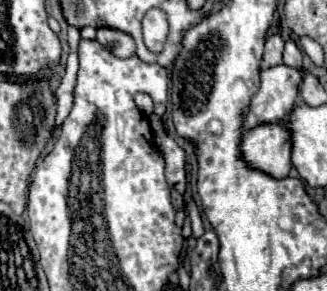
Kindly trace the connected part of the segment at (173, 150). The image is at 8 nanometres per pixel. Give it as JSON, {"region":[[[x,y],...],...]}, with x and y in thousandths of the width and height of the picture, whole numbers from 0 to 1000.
{"region":[[[459,392],[453,412],[459,412],[465,447],[471,447],[471,488],[508,550],[508,625],[520,632],[526,653],[538,653],[563,674],[563,660],[569,660],[569,529],[508,460],[502,419],[483,392]]]}

